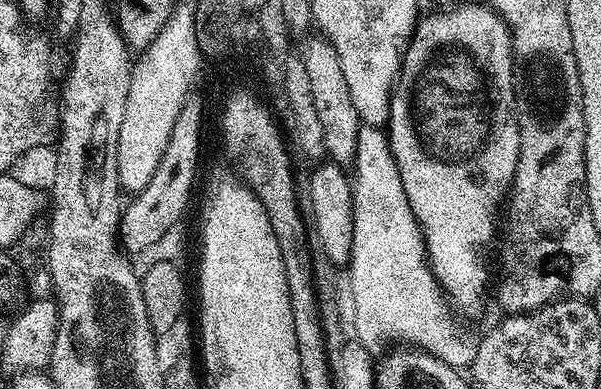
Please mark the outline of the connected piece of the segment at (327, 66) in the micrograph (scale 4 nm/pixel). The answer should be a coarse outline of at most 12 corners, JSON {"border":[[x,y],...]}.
{"border":[[307,42],[302,60],[331,164],[356,160],[362,122],[338,51]]}

